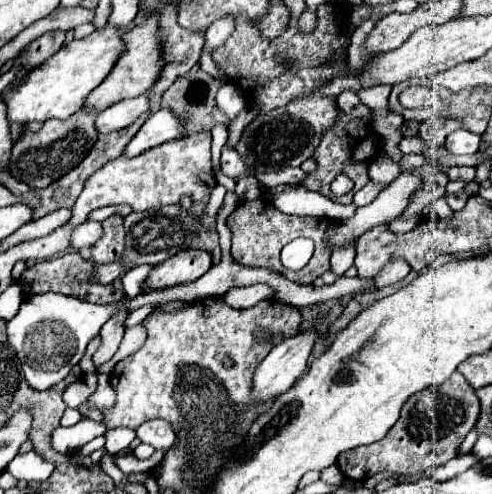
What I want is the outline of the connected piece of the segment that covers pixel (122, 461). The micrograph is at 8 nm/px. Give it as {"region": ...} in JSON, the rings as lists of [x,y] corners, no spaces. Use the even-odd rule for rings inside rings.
{"region":[[[126,448],[116,454],[114,454],[113,461],[116,466],[125,474],[148,472],[152,470],[158,461],[162,460],[165,455],[163,449],[156,450],[156,453],[146,460],[136,459],[134,453],[129,448]]]}

